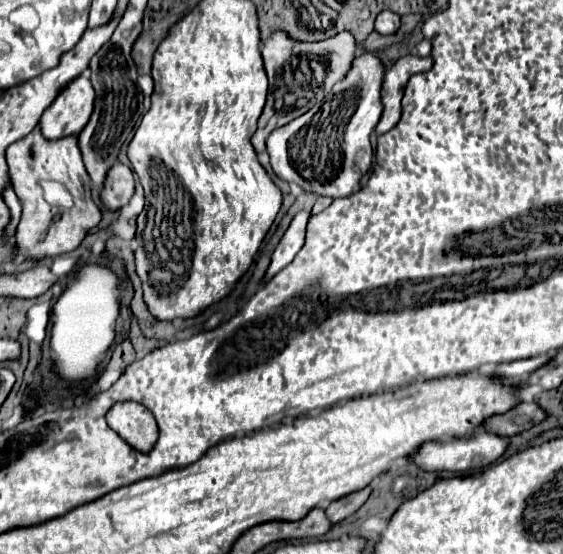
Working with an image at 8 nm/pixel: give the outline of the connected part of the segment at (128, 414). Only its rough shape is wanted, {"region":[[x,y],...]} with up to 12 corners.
{"region":[[119,402],[107,424],[141,452],[157,442],[153,414],[135,402]]}

